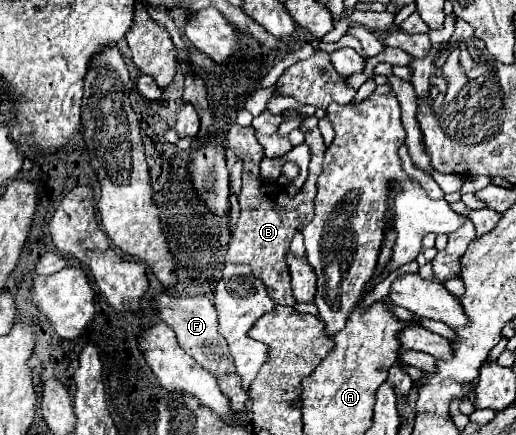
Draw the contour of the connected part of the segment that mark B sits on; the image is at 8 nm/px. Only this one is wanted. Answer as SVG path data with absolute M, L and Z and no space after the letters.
M286 110L282 114L284 114L284 120L302 118L300 130L304 132L306 144L310 146L310 154L312 154L308 180L298 190L298 194L290 196L284 186L276 184L274 180L262 178L260 162L264 158L264 148L256 140L256 130L252 130L252 126L232 124L232 128L228 130L228 146L244 162L244 174L242 174L242 192L238 196L240 216L238 216L238 222L236 222L234 230L232 230L232 240L228 244L226 258L232 264L250 266L254 276L258 276L266 284L266 288L268 288L270 296L276 300L276 304L294 306L296 300L294 300L292 288L290 288L290 272L288 272L288 264L286 264L286 252L290 248L290 240L294 238L294 234L298 230L302 230L314 216L316 180L318 180L318 176L322 172L322 158L324 158L326 144L322 140L320 130L318 130L318 118L316 116L302 116L296 110Z

